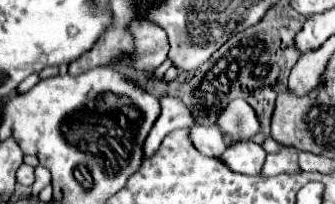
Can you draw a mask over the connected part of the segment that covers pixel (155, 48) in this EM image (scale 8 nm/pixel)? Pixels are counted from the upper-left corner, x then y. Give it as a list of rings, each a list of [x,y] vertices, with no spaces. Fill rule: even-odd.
[[[132,20],[132,24],[128,24],[128,32],[132,32],[134,38],[134,52],[116,56],[116,60],[112,60],[114,66],[130,66],[138,72],[150,72],[166,60],[166,32],[152,24],[152,20]]]

